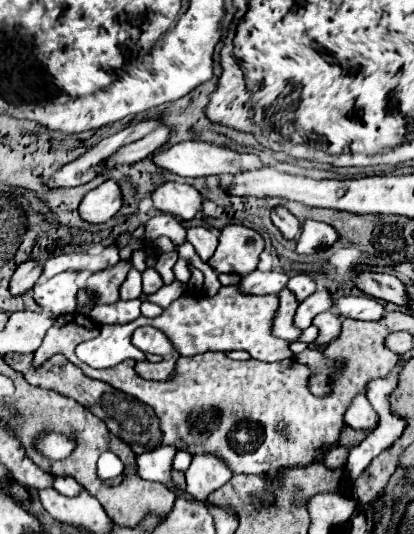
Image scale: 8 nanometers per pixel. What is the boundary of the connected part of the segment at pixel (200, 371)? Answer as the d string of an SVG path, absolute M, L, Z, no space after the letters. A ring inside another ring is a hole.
M352 318L342 320L340 336L324 348L324 356L342 362L342 380L332 384L332 392L328 396L314 396L310 392L308 376L312 376L312 370L306 364L300 364L296 358L268 364L254 358L236 362L226 358L222 352L204 352L192 358L180 356L176 362L174 376L166 382L140 378L134 370L134 360L122 360L118 366L106 370L92 370L78 358L72 360L72 364L76 364L88 378L102 380L114 386L116 390L130 394L140 402L152 406L162 426L163 437L160 446L176 446L178 450L188 450L190 454L200 454L200 452L216 454L236 474L240 472L264 474L282 466L308 464L314 458L316 448L324 444L334 444L338 440L340 430L344 426L344 412L350 400L356 394L366 392L366 382L370 378L384 378L398 364L398 354L394 354L384 346L386 336L388 328L380 322L362 322Z

